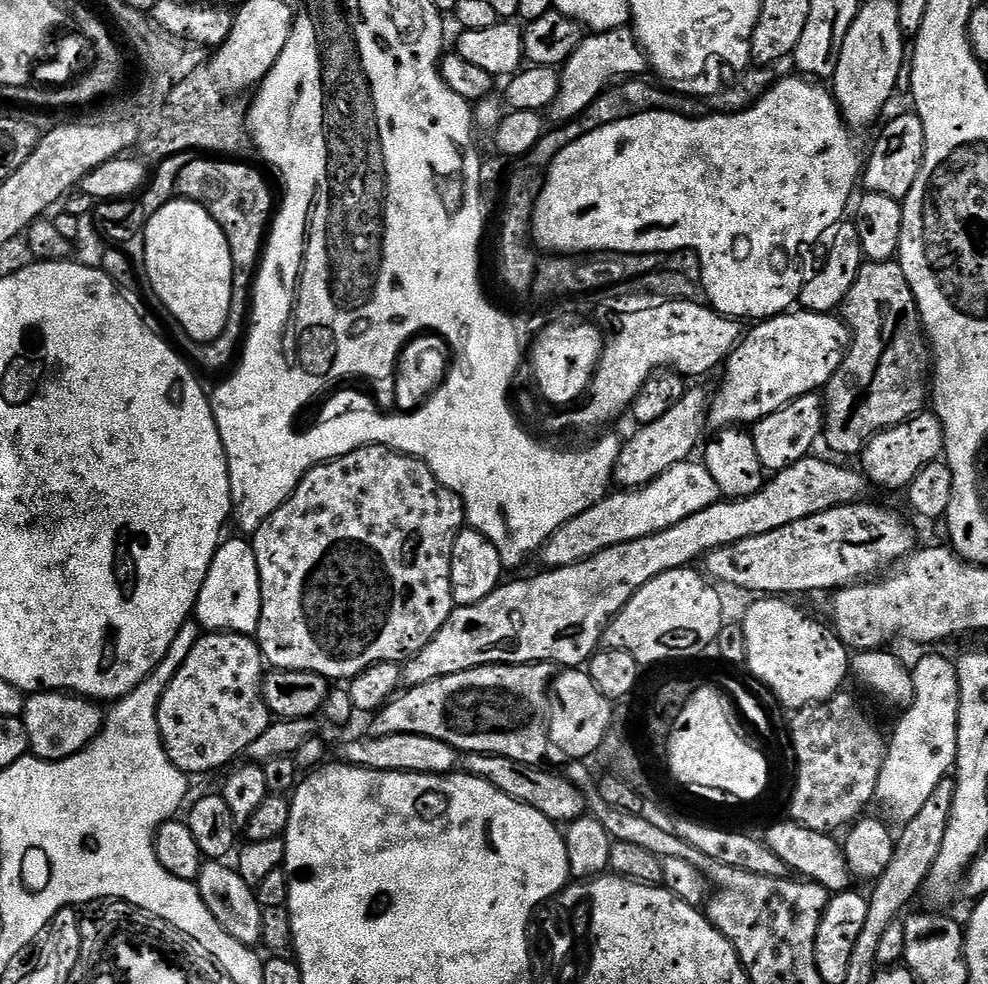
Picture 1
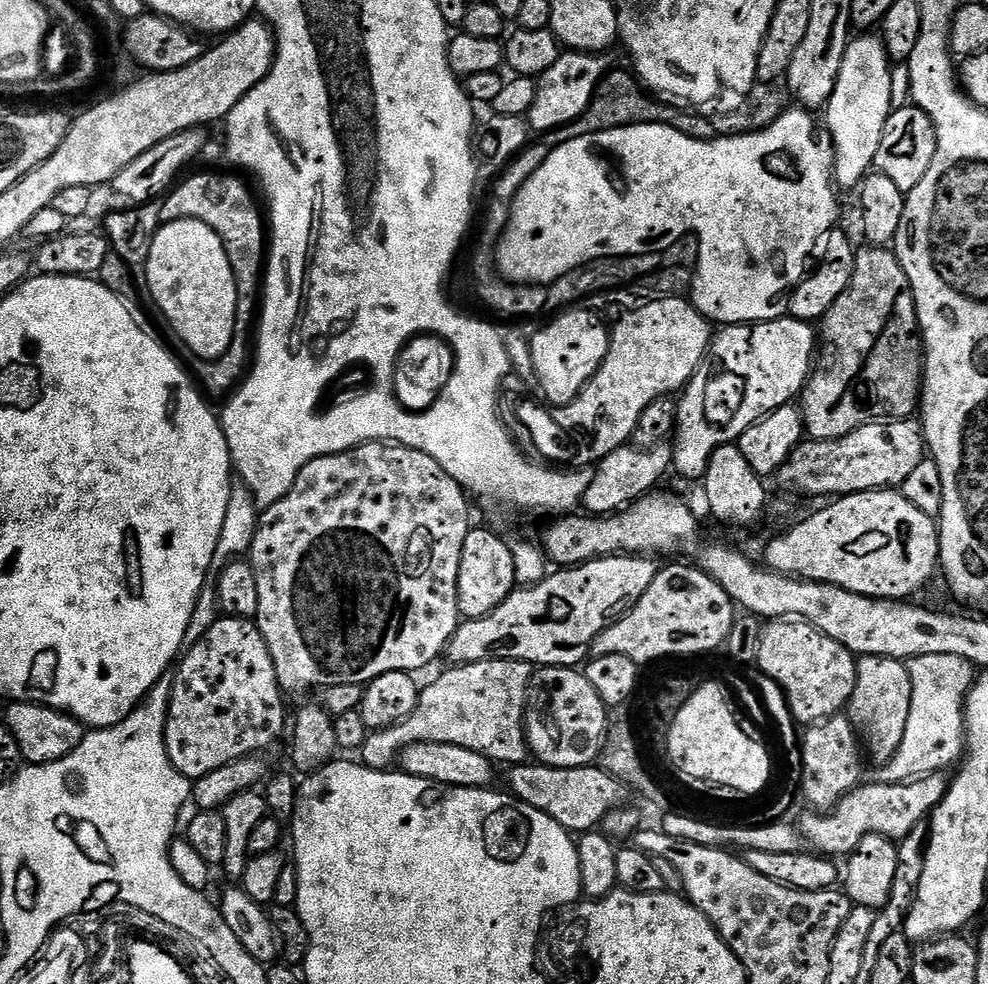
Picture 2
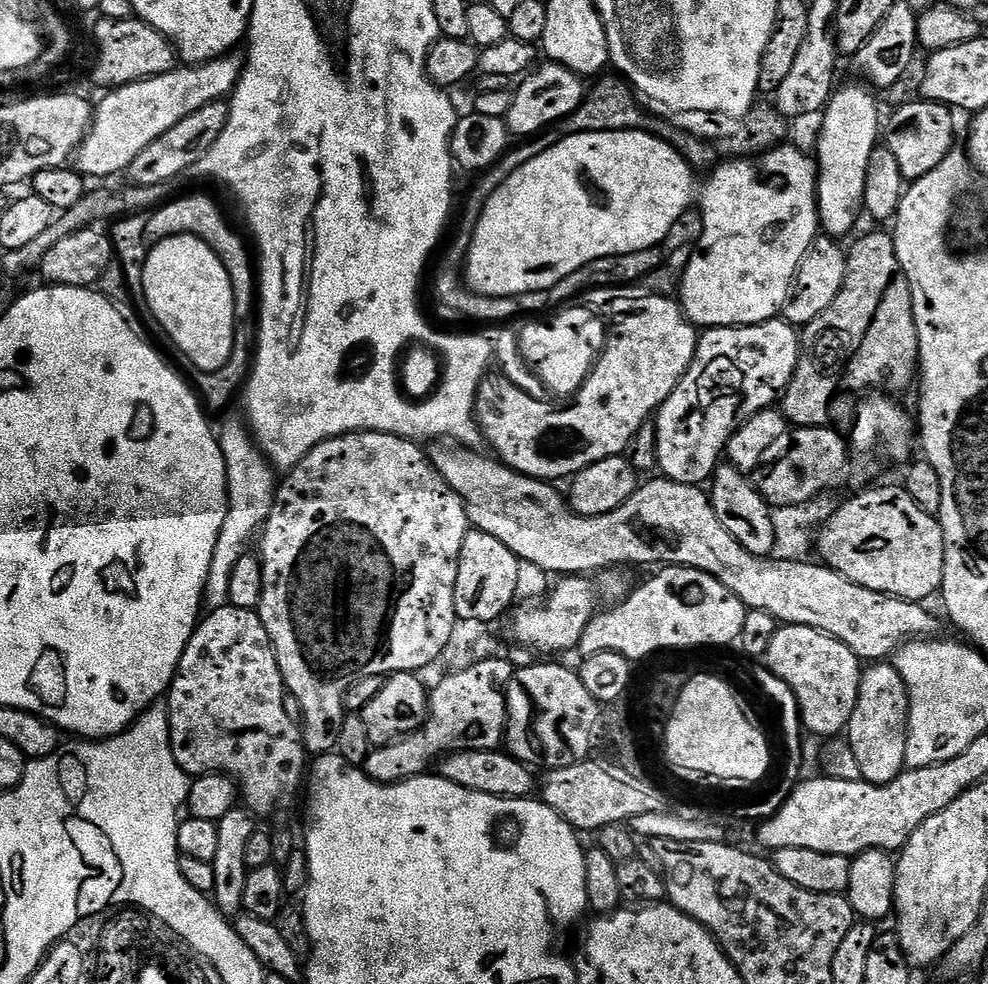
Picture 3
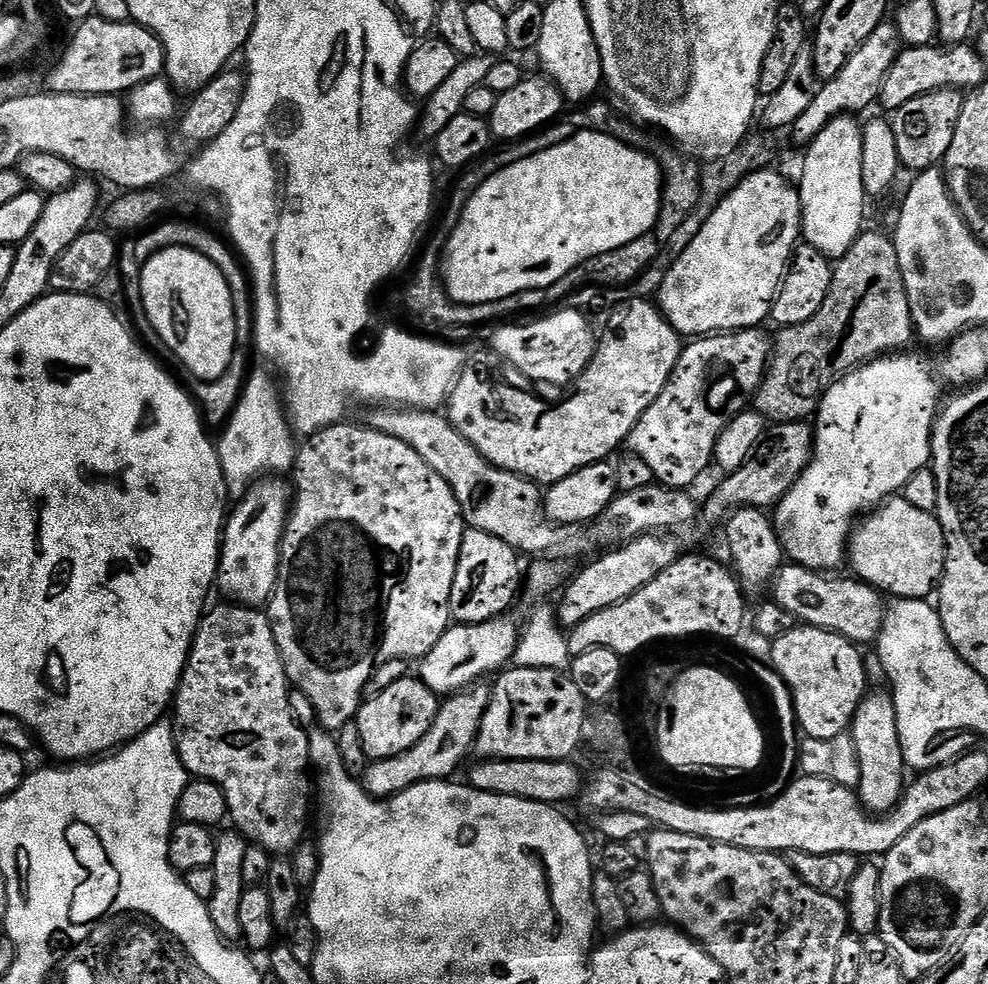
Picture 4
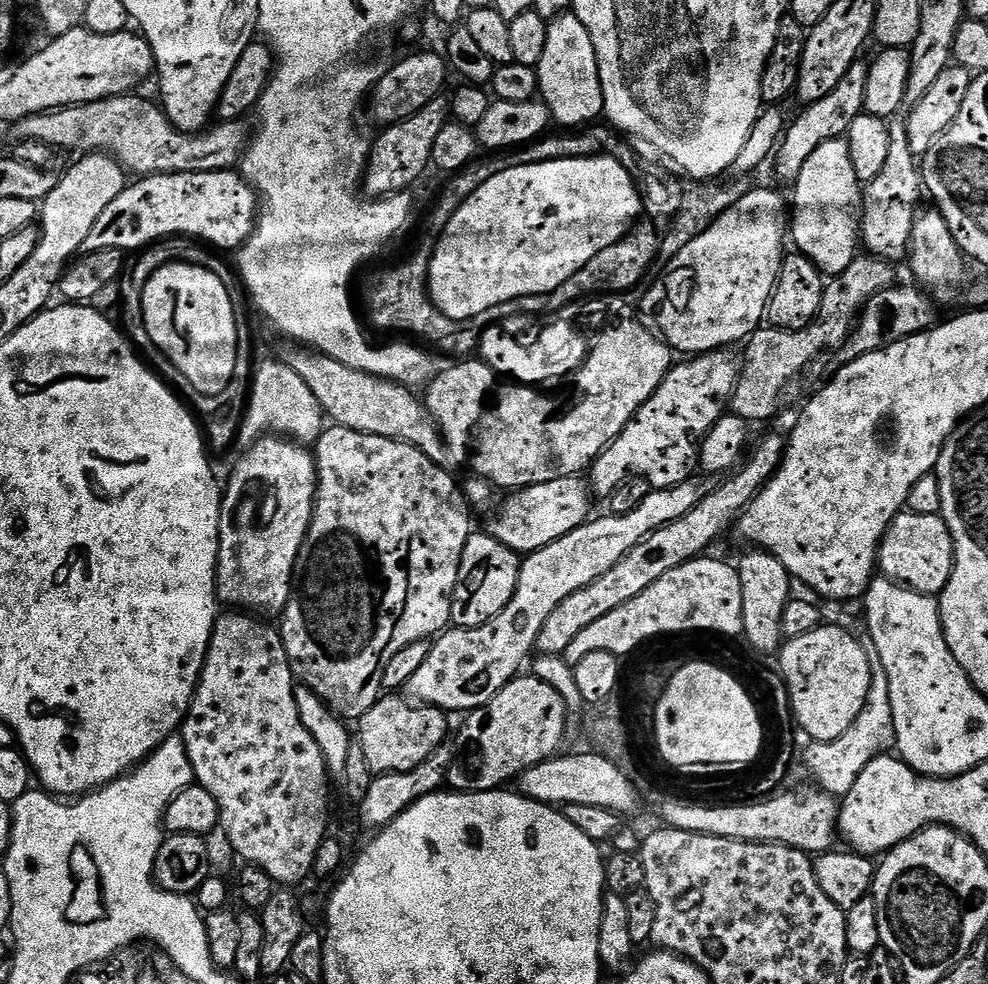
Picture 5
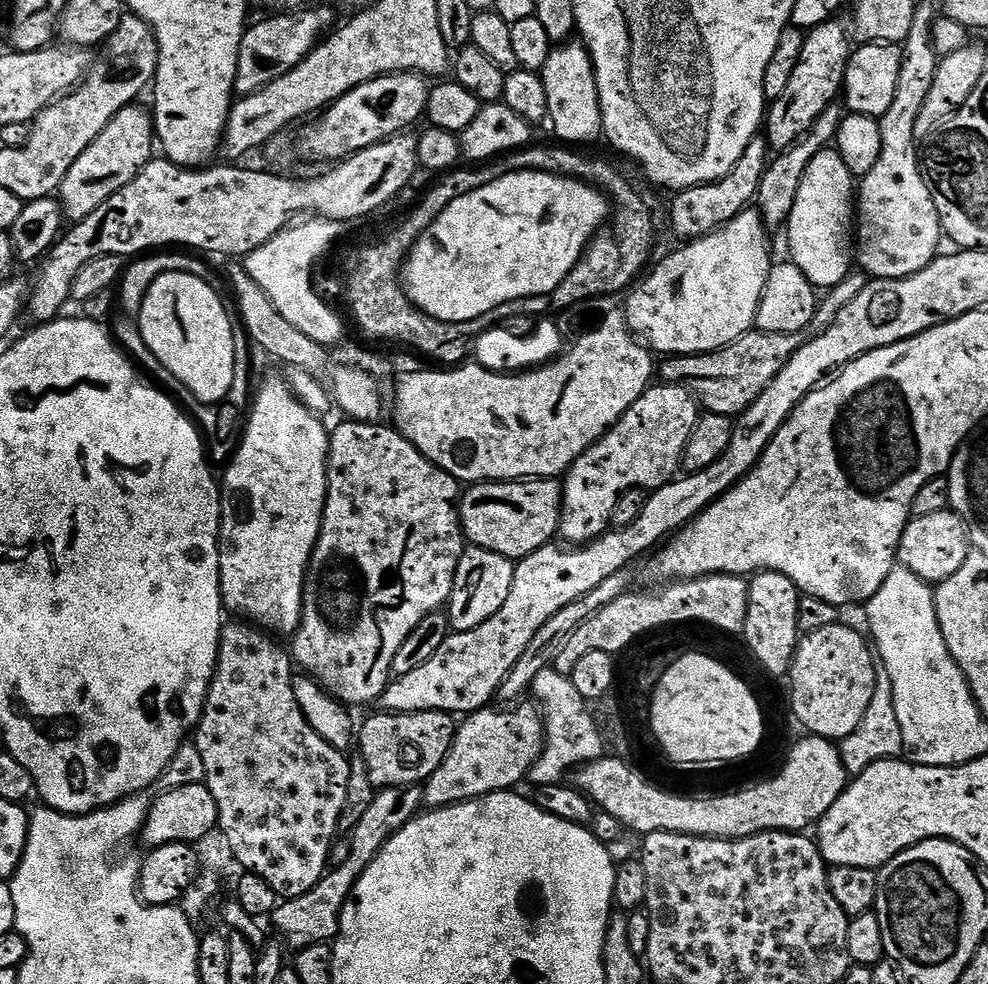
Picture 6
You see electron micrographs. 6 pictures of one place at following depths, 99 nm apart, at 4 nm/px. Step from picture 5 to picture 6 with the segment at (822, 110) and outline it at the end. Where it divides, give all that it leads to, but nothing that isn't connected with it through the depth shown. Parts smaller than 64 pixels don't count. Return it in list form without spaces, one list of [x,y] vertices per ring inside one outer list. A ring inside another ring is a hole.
[[[839,103],[830,105],[814,122],[814,126],[808,131],[807,136],[800,139],[797,144],[793,144],[792,147],[783,149],[777,155],[780,157],[777,160],[775,157],[769,163],[762,178],[760,193],[755,198],[759,214],[765,225],[787,225],[788,215],[794,210],[794,202],[798,198],[798,186],[802,186],[802,174],[806,170],[806,166],[810,166],[810,158],[814,158],[814,154],[825,151],[835,141],[838,134],[838,126],[842,126],[845,115],[845,109]]]

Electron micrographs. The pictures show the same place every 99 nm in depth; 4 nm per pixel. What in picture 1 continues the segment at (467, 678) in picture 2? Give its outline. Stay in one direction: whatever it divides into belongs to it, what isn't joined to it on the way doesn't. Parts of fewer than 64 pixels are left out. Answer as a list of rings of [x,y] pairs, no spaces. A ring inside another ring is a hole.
[[[487,664],[434,682],[417,684],[388,701],[368,724],[372,736],[422,734],[438,738],[457,753],[480,752],[536,764],[536,744],[549,743],[551,664]]]

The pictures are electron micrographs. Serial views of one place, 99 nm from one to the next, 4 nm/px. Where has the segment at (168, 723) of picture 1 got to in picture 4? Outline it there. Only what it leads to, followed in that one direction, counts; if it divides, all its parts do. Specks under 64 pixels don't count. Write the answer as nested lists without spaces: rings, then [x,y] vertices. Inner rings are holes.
[[[224,606],[207,613],[196,627],[196,637],[192,639],[192,649],[188,651],[188,661],[180,679],[180,687],[174,697],[174,712],[171,717],[172,733],[176,736],[176,749],[184,763],[184,769],[195,779],[214,782],[224,792],[228,814],[235,831],[244,835],[249,845],[264,848],[269,854],[292,854],[301,844],[305,843],[304,831],[308,828],[308,784],[310,788],[310,761],[308,759],[307,731],[303,732],[301,721],[292,715],[292,707],[288,701],[290,685],[288,676],[284,673],[284,663],[274,638],[274,630],[270,626],[267,615],[255,608],[243,606]]]

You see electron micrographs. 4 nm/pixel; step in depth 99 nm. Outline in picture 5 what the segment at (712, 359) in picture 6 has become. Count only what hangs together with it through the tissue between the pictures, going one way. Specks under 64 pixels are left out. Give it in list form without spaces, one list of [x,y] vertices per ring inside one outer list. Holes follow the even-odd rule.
[[[871,254],[857,255],[854,262],[850,262],[850,266],[846,266],[846,270],[842,270],[840,276],[831,277],[827,281],[824,297],[822,298],[822,306],[818,310],[816,317],[811,320],[802,330],[786,330],[785,328],[774,328],[771,326],[761,326],[748,337],[744,352],[744,360],[742,356],[742,375],[736,382],[736,388],[732,392],[730,401],[730,412],[733,416],[740,416],[743,420],[755,422],[755,420],[768,420],[776,412],[776,407],[780,404],[780,395],[784,392],[784,387],[799,374],[803,368],[808,368],[823,352],[835,353],[843,348],[844,343],[848,341],[848,337],[855,328],[857,319],[864,307],[868,304],[868,300],[874,294],[878,294],[884,288],[893,287],[896,272],[891,263],[887,260],[879,260],[878,257]]]

